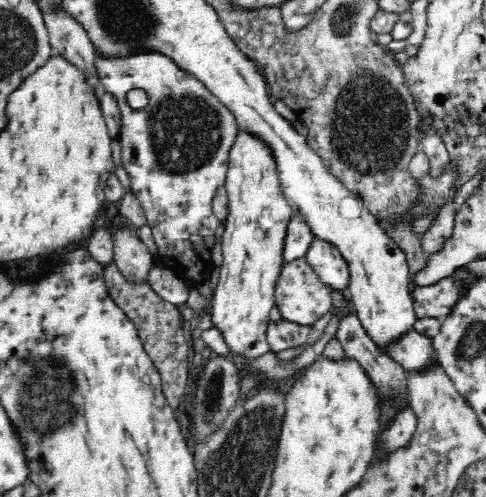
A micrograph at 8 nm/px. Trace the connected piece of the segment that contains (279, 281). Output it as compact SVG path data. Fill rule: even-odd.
M294 259L282 265L274 285L274 304L284 321L310 327L320 320L332 307L333 294L327 284L319 281L316 273L307 261Z

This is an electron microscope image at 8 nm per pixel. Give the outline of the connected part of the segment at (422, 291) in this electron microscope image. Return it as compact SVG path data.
M448 276L428 286L413 284L411 295L417 317L434 315L443 319L459 297L459 290Z

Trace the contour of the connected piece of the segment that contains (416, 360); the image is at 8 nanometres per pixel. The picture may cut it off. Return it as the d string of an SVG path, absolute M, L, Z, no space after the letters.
M408 330L386 346L386 353L407 372L422 370L433 362L438 362L431 338L421 332Z

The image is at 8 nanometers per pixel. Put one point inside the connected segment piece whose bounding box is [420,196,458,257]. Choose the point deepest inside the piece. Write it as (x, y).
(433, 241)

